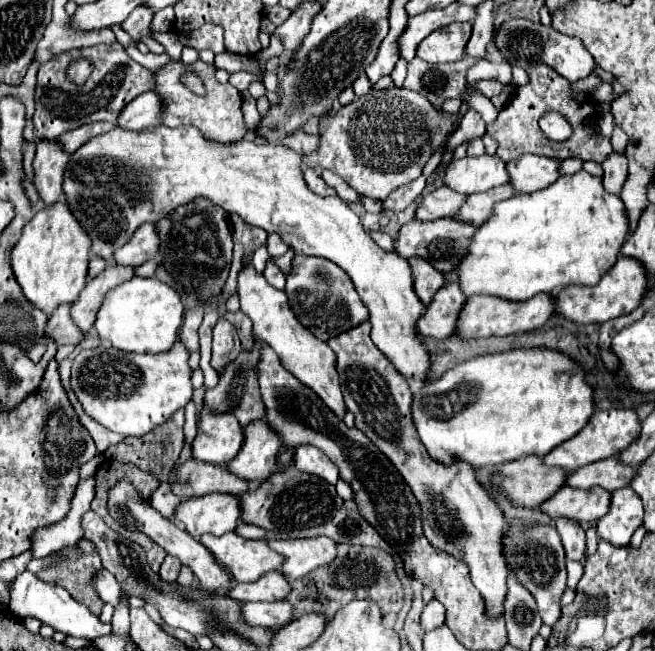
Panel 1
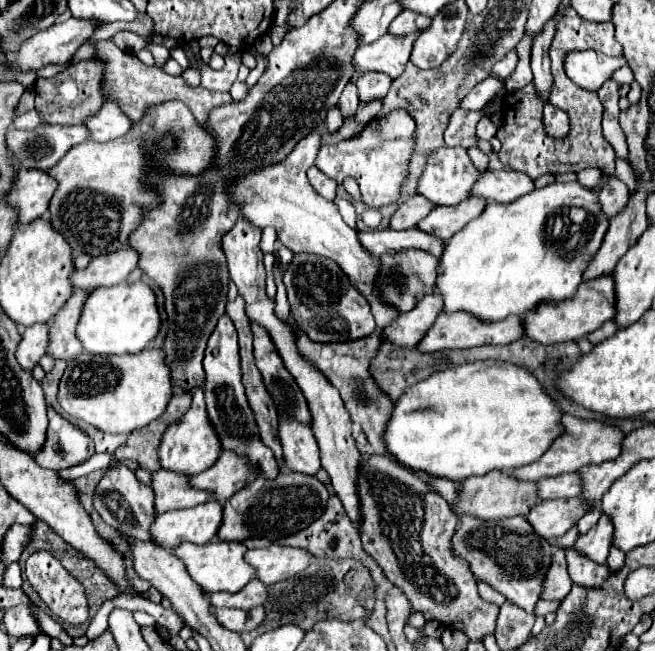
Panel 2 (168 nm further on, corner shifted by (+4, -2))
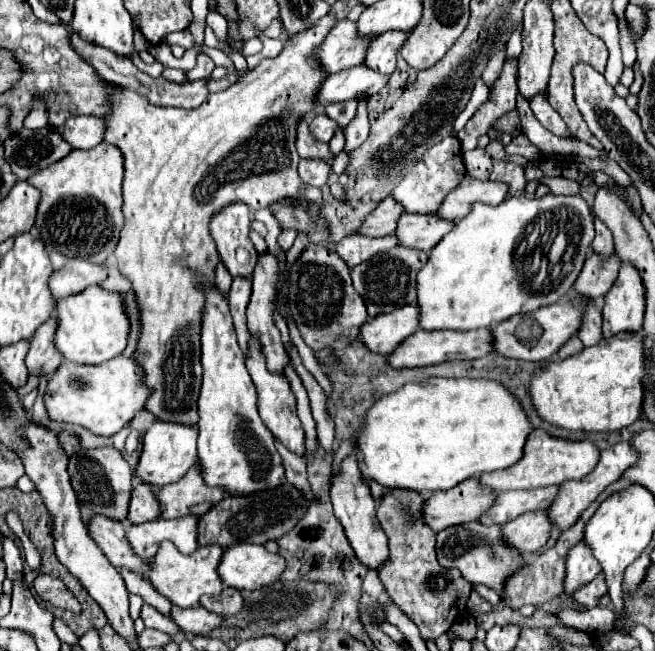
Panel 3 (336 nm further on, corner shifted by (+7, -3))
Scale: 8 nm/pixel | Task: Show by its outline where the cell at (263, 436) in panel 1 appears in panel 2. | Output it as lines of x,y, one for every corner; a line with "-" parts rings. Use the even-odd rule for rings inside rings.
222,451
218,461
208,471
190,477
190,485
214,491
216,501
222,503
248,483
250,473
252,467
248,467
248,459
236,455
236,451

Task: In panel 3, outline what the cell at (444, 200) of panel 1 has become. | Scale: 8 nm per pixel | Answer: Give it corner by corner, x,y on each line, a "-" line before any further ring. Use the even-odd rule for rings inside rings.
385,198
377,204
377,208
373,212
369,212
361,226
359,226
359,234
369,236
369,238
379,238
379,236
387,236
395,232
397,226
397,218
403,214
401,204
397,204
393,198

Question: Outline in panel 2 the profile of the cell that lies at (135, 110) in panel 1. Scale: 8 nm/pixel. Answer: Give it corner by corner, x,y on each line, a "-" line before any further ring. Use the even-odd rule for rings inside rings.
104,103
100,113
86,119
84,125
90,131
92,141
98,143
112,141
132,129
132,121
128,119
128,115
124,115
124,111
120,111
120,107
116,107
116,103

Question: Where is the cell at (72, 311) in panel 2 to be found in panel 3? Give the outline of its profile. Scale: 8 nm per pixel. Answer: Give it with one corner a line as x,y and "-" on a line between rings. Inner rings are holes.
47,320
37,328
35,336
31,338
31,348
25,356
25,366
29,374
47,376
53,374
61,364
61,354
53,348
53,336
55,336
55,320

